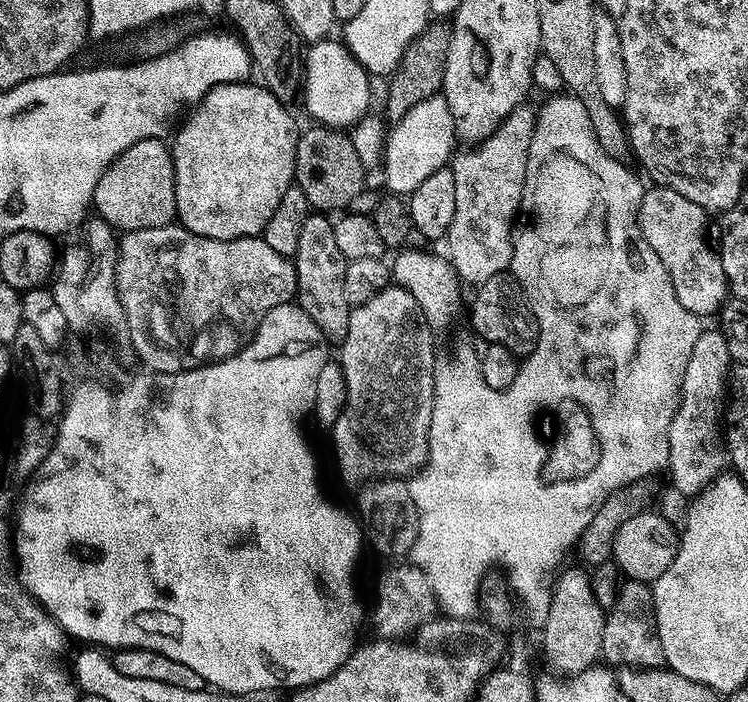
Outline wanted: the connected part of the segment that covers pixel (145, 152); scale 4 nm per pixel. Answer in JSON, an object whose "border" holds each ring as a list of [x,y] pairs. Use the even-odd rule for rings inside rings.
{"border":[[[153,138],[134,142],[108,167],[106,174],[98,178],[98,186],[92,195],[92,208],[95,215],[106,221],[113,230],[123,234],[134,230],[161,228],[176,220],[176,199],[174,198],[174,166],[169,145],[163,139]]]}

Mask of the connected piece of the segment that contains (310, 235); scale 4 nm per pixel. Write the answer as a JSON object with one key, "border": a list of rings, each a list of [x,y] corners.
{"border":[[[310,214],[302,222],[302,228],[298,230],[298,250],[294,257],[296,266],[295,299],[300,308],[306,310],[306,314],[310,314],[310,322],[314,322],[314,326],[318,326],[318,330],[322,330],[322,334],[329,345],[338,346],[346,338],[352,308],[346,302],[346,294],[344,293],[344,266],[346,261],[342,250],[338,250],[338,246],[334,243],[332,225],[333,221],[324,214]]]}

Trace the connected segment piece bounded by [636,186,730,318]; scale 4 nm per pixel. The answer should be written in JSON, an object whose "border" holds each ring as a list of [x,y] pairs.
{"border":[[[663,186],[648,188],[640,199],[640,208],[636,211],[638,236],[645,240],[647,251],[652,253],[666,266],[666,274],[672,283],[676,300],[690,310],[690,314],[701,318],[715,317],[725,307],[729,299],[728,279],[722,270],[722,262],[717,249],[708,245],[704,237],[704,219],[706,213],[698,202],[682,198],[678,190]]]}

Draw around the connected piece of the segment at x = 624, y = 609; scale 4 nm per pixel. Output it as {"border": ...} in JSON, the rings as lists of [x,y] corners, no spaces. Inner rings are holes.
{"border":[[[625,579],[619,585],[614,606],[607,609],[604,617],[600,654],[605,665],[617,668],[639,668],[643,670],[645,668],[659,668],[664,664],[662,642],[656,633],[656,615],[652,609],[652,590],[649,585],[643,584],[641,580],[630,579]]]}

